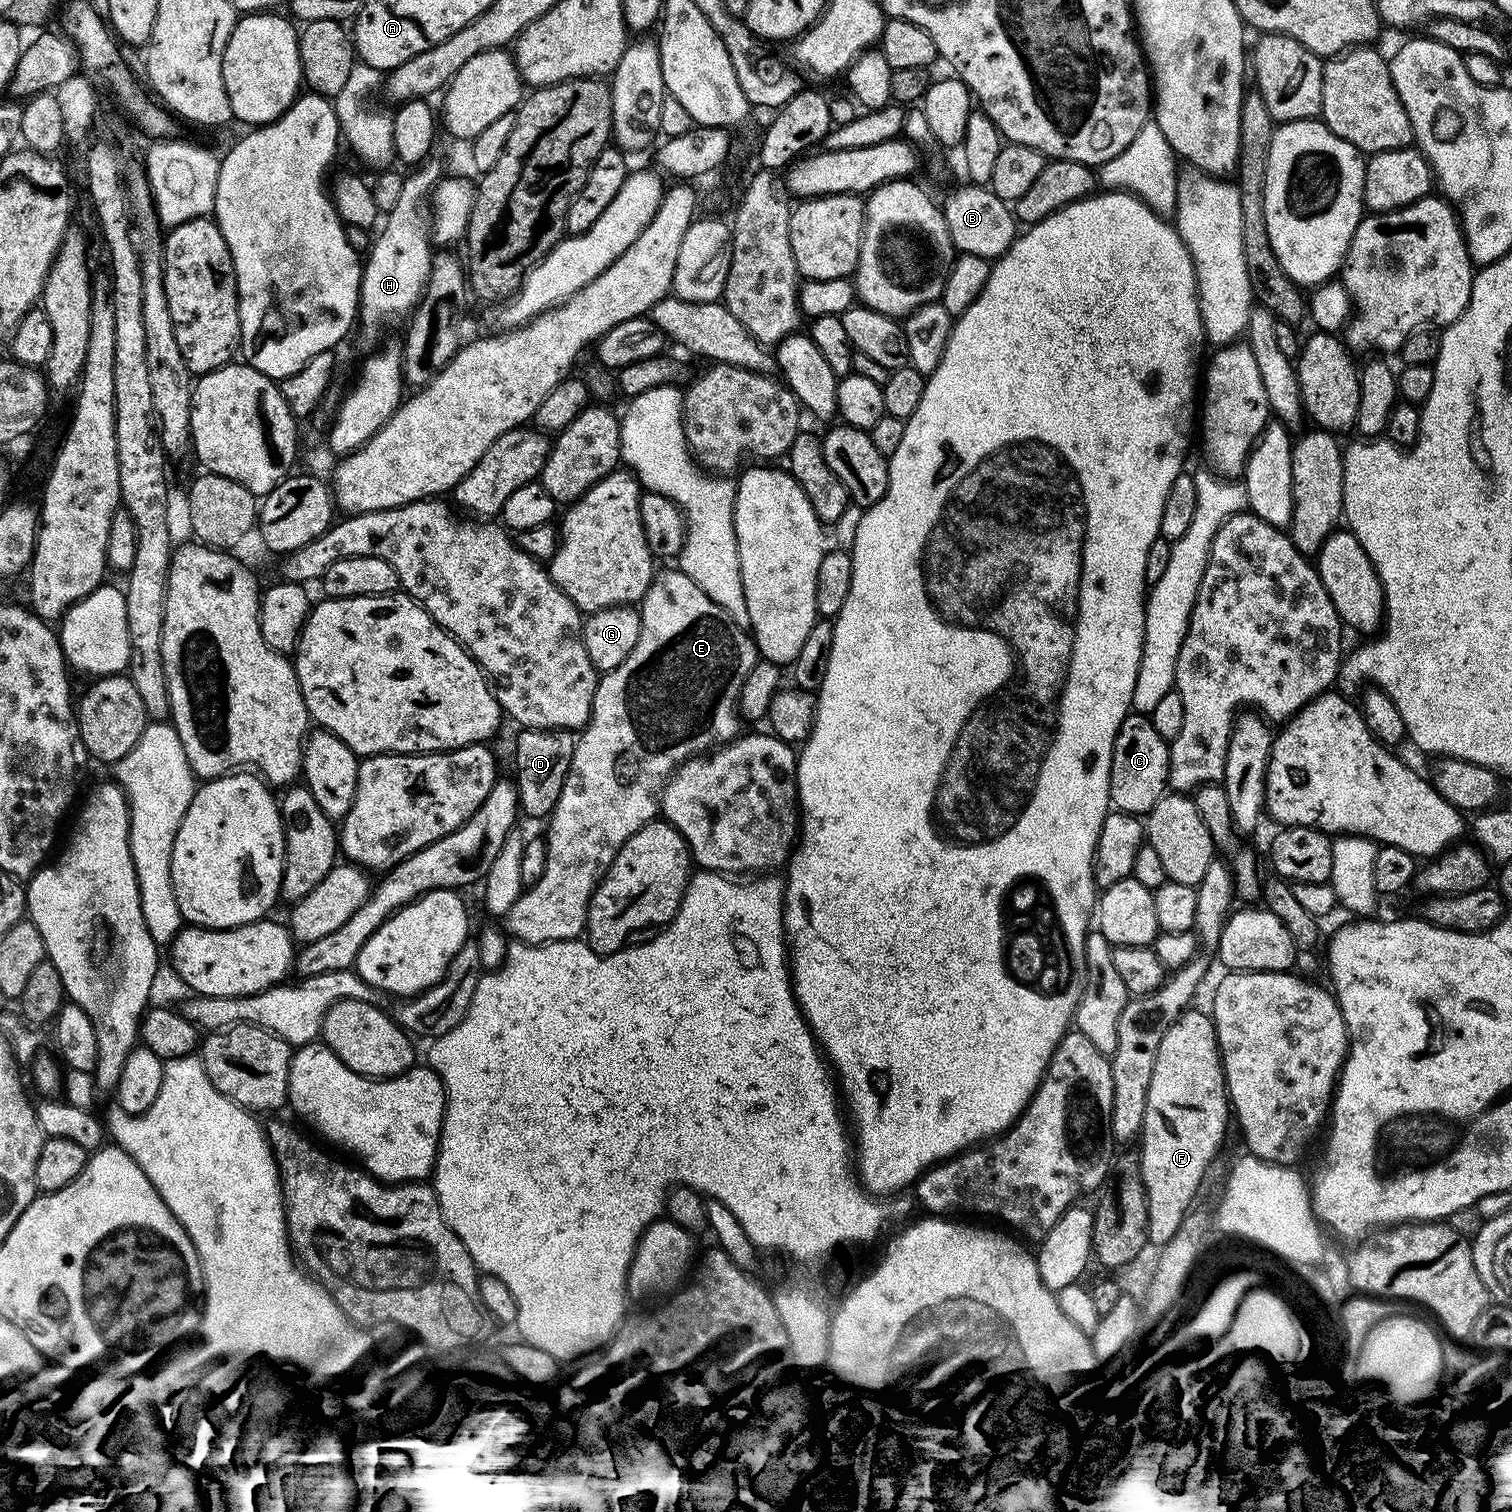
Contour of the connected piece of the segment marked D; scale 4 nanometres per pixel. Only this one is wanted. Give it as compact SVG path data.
M530 728L519 734L521 736L516 740L516 776L514 775L516 793L520 798L519 811L523 815L525 812L532 820L543 821L551 817L558 802L558 794L562 794L562 786L566 782L574 754L576 736L568 730L546 728Z

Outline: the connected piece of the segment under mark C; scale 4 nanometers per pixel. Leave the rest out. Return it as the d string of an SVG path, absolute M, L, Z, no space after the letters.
M1129 714L1122 722L1112 747L1110 762L1110 790L1108 799L1117 812L1131 812L1143 817L1169 791L1168 750L1169 741L1154 730L1151 719L1144 714Z

